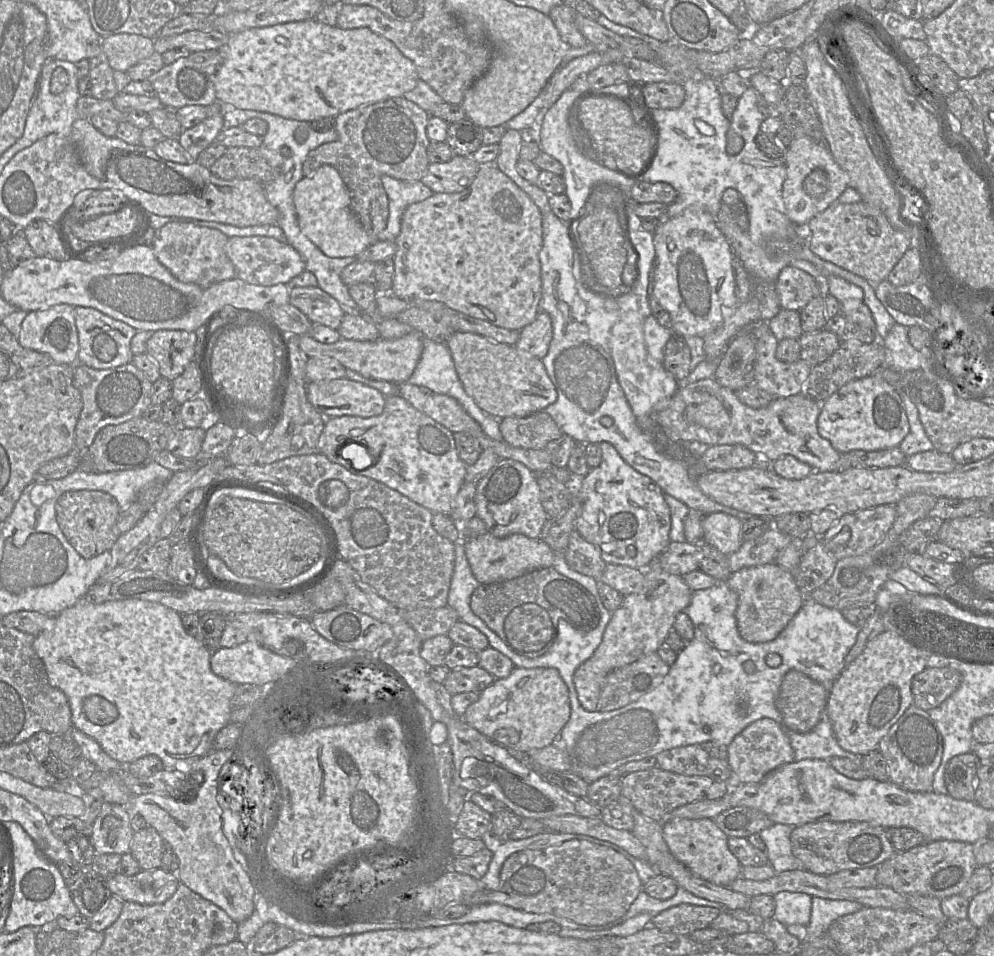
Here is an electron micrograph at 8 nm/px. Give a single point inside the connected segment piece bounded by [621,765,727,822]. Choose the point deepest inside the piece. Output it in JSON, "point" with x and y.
{"point":[655,793]}

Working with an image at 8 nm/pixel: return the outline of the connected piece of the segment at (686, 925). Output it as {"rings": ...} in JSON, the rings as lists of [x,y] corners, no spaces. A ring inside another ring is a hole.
{"rings":[[[679,904],[651,917],[653,926],[668,932],[690,935],[710,927],[720,910],[709,906]]]}

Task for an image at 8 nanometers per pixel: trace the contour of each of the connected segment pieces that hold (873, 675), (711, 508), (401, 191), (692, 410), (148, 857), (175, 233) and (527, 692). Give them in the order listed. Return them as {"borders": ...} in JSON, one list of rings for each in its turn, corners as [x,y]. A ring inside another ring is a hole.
{"borders":[[[[890,630],[868,642],[863,652],[834,680],[828,692],[826,715],[841,748],[858,756],[877,749],[890,727],[913,705],[912,679],[927,667],[931,654]]],[[[552,211],[543,213],[543,244],[539,253],[542,297],[539,309],[549,314],[552,321],[553,336],[548,353],[541,361],[558,395],[557,400],[543,411],[551,416],[563,434],[572,437],[577,444],[610,443],[627,464],[639,473],[651,478],[662,488],[664,499],[671,513],[669,537],[672,542],[686,541],[684,521],[690,509],[697,510],[704,515],[713,512],[724,512],[742,521],[750,517],[757,517],[720,504],[705,495],[697,486],[696,478],[689,474],[686,463],[664,454],[661,450],[661,445],[657,445],[651,436],[638,425],[625,393],[618,382],[615,365],[609,350],[610,332],[620,319],[620,308],[616,299],[590,291],[581,282],[579,249],[571,241],[566,230],[566,223],[560,220]],[[604,416],[608,416],[613,420],[611,426],[605,427],[601,424],[600,420]]],[[[381,176],[388,197],[388,220],[385,229],[378,235],[380,241],[395,241],[401,230],[401,218],[405,209],[434,194],[421,180],[402,181],[391,176]]],[[[708,378],[680,387],[668,402],[668,406],[654,414],[654,420],[669,440],[684,444],[690,450],[706,450],[713,445],[738,444],[756,453],[758,459],[769,459],[773,462],[785,455],[792,455],[810,465],[814,471],[838,471],[842,454],[818,433],[819,414],[820,403],[803,394],[774,398],[766,407],[753,409],[743,404],[734,391],[721,386],[714,378]]],[[[151,826],[134,832],[130,853],[137,860],[142,870],[160,868],[163,851],[164,840]]],[[[169,222],[155,230],[151,248],[158,261],[180,282],[208,288],[236,277],[236,269],[225,252],[229,237],[217,229],[186,222]]],[[[515,667],[515,669],[508,677],[494,680],[494,682],[489,687],[487,687],[484,691],[481,692],[479,699],[476,702],[472,703],[466,709],[465,714],[463,715],[463,719],[467,724],[469,724],[471,727],[479,731],[481,734],[483,734],[490,740],[506,747],[508,751],[528,753],[551,745],[557,738],[557,736],[560,734],[566,723],[569,721],[570,716],[571,704],[569,698],[569,690],[558,670],[556,670],[555,668],[525,669]]]]}

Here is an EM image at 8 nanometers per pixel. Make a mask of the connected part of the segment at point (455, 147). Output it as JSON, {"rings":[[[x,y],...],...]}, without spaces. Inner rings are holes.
{"rings":[[[464,118],[449,124],[446,143],[454,155],[471,156],[482,144],[482,129]]]}

